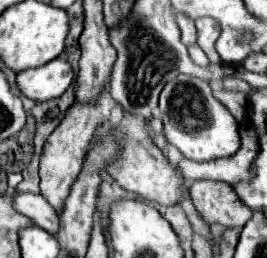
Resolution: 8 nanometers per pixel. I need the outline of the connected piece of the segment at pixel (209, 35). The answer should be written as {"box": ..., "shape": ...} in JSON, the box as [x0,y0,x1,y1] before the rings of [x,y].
{"box":[196,18,220,64],"shape":[[[198,18],[196,20],[196,28],[198,28],[198,44],[200,44],[200,48],[206,52],[208,60],[212,64],[218,64],[220,62],[220,56],[218,56],[218,52],[214,48],[214,42],[220,36],[218,22],[212,20],[212,18]]]}

